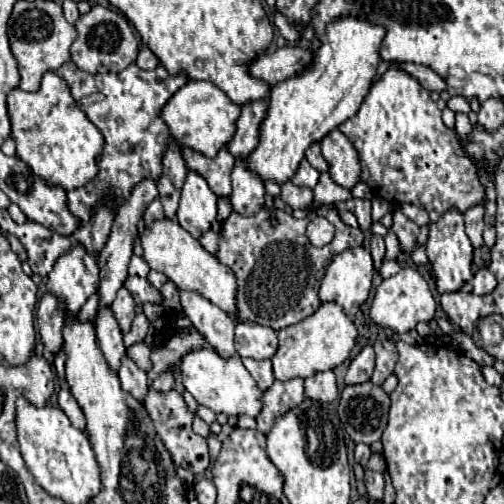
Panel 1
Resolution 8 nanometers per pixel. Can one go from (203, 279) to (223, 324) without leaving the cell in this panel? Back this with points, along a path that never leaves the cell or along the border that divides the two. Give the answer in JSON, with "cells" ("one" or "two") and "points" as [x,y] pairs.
{"cells":"two","points":[[179,289],[201,293],[205,299],[208,299],[233,317]]}

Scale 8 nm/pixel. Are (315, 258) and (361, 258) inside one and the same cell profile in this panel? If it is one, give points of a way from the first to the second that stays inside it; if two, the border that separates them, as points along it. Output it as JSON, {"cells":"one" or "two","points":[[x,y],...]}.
{"cells":"two","points":[[322,303],[319,297],[319,289],[333,257],[347,249],[364,245]]}

